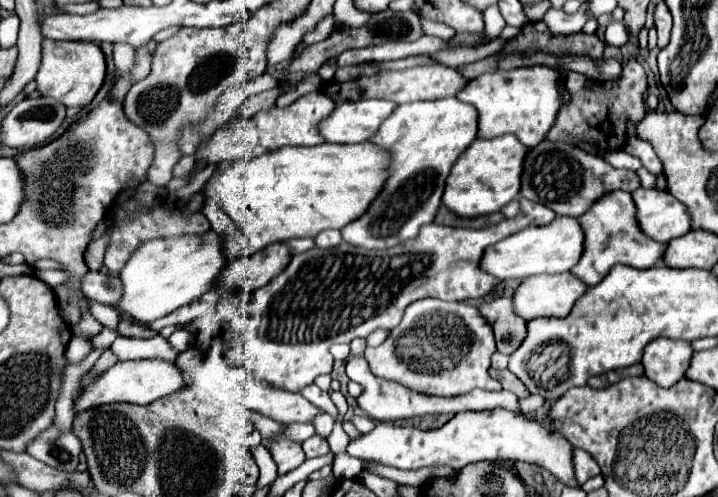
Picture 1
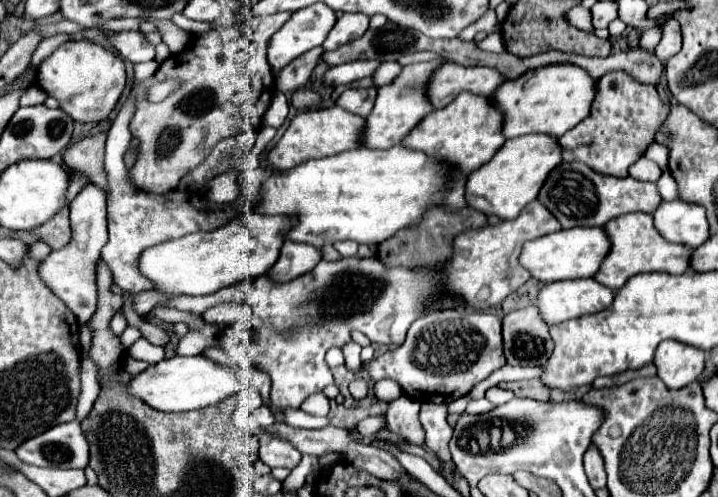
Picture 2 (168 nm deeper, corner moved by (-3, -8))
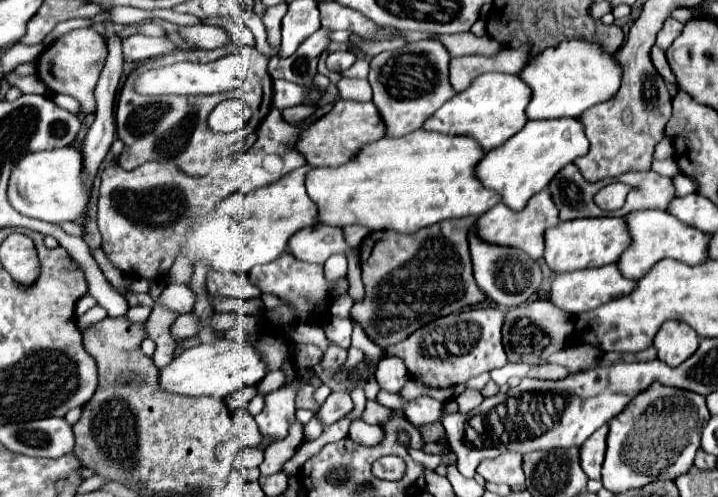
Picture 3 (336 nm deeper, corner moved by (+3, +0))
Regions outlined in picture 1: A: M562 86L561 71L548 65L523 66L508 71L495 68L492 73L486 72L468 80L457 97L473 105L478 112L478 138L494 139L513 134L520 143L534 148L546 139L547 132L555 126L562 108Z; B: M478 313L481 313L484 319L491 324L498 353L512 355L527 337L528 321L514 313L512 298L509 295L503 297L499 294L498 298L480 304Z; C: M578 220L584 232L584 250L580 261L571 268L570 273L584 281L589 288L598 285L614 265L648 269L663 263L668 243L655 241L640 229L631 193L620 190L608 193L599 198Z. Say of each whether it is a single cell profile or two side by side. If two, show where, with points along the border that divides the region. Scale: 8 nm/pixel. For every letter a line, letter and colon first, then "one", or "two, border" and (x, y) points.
A: one
B: one
C: one

